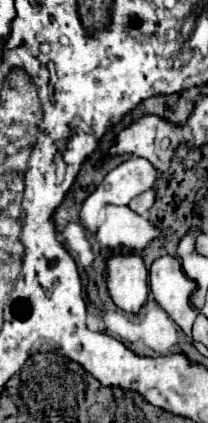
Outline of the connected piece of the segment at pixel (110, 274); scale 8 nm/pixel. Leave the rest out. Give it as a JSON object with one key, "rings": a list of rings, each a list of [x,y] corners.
{"rings":[[[119,252],[107,258],[107,288],[121,310],[139,314],[149,296],[149,272],[139,254]]]}

